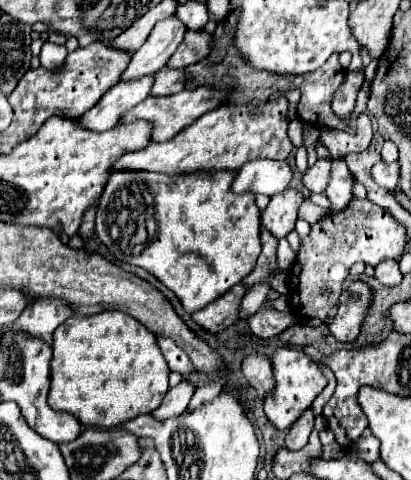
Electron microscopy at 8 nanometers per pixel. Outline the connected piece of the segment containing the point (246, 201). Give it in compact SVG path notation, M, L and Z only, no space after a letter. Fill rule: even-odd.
M116 172L110 176L100 202L96 210L96 234L100 242L114 254L116 260L140 266L148 270L152 276L156 276L168 290L176 294L176 298L182 302L186 312L196 312L202 310L210 300L216 300L222 296L222 292L228 292L234 284L242 282L254 266L256 258L262 250L260 244L260 210L254 204L254 194L244 192L244 194L234 194L230 192L230 184L234 180L236 172L216 172L214 176L160 176L154 172ZM130 182L144 182L150 190L152 196L158 196L158 208L154 210L154 220L158 220L158 232L156 238L140 252L140 256L130 256L130 254L118 254L118 242L110 244L110 236L106 236L106 220L102 220L102 212L108 208L108 204L116 204L114 196L122 186L128 186Z

